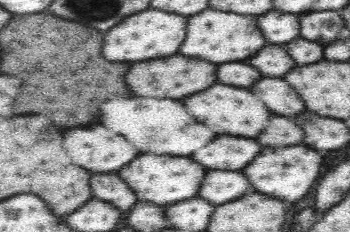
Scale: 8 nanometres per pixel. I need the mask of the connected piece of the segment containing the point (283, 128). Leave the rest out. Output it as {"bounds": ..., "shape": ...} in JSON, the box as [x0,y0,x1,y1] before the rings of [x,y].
{"bounds":[257,116,301,148],"shape":[[[271,116],[267,128],[257,136],[257,142],[261,146],[269,146],[269,148],[277,148],[277,146],[293,146],[297,142],[301,142],[301,128],[297,128],[297,124],[293,124],[289,118],[281,118],[281,116]]]}

